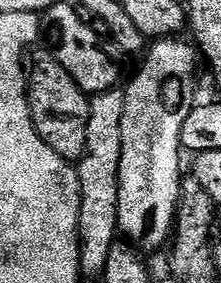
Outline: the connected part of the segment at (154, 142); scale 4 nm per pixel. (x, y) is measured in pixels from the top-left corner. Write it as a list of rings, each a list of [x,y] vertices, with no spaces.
[[[177,37],[157,39],[145,51],[138,75],[124,86],[124,121],[120,124],[122,147],[120,148],[118,229],[143,252],[158,250],[171,241],[184,177],[182,129],[184,120],[188,120],[188,112],[194,110],[195,103],[190,102],[190,46],[186,42],[180,44],[178,41]]]

